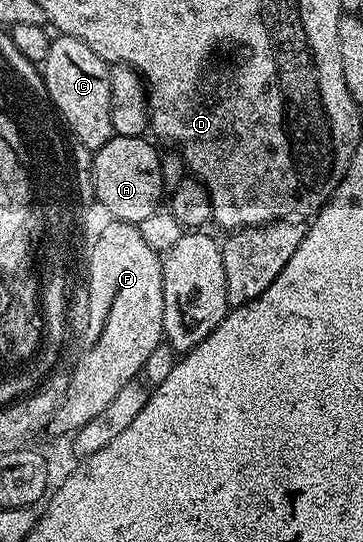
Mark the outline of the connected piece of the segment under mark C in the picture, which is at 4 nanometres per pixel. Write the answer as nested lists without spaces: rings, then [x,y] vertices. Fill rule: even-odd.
[[[68,34],[52,37],[49,56],[41,64],[44,84],[57,108],[63,109],[69,119],[69,128],[78,131],[80,144],[92,152],[101,149],[115,134],[111,119],[111,72],[108,63]]]

